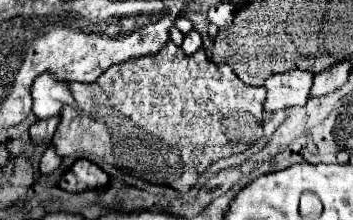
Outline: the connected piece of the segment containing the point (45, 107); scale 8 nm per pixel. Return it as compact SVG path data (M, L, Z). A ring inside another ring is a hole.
M43 72L33 82L31 94L33 94L33 112L37 120L59 116L65 106L79 110L79 104L75 104L75 98L71 94L69 82L53 76L51 72Z

